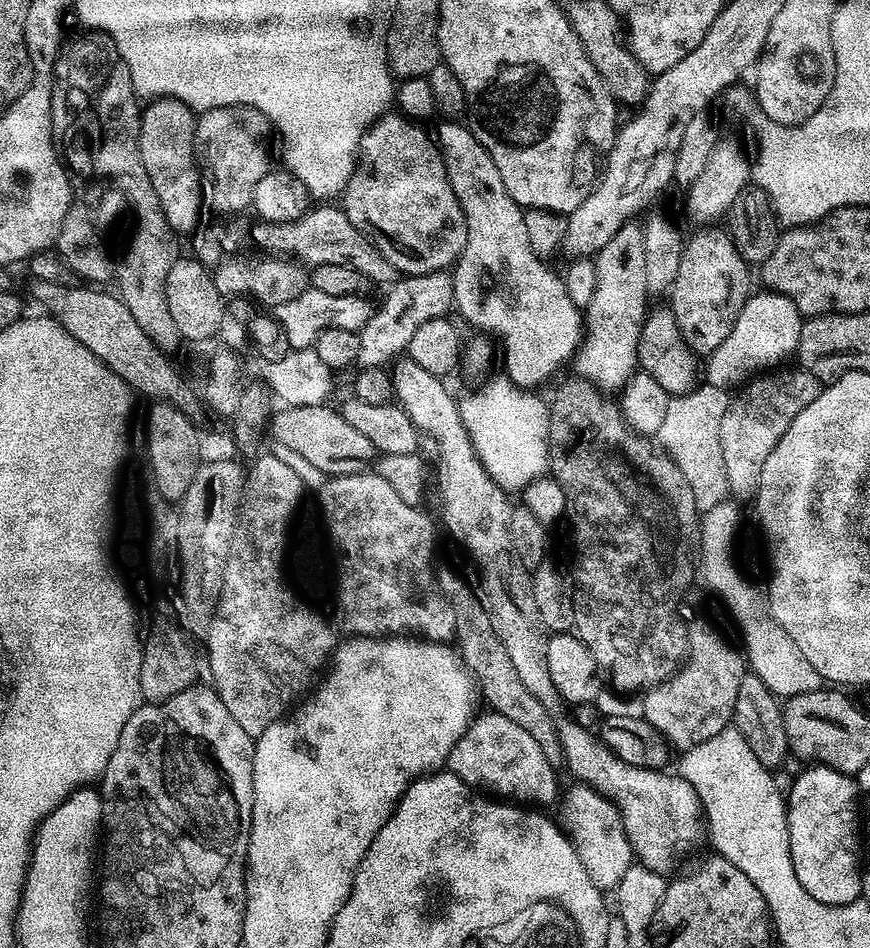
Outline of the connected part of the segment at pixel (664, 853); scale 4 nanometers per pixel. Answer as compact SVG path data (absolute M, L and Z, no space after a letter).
M572 718L555 721L556 738L560 744L563 763L568 763L568 768L577 776L581 785L599 792L605 800L615 805L619 813L620 822L624 827L624 834L632 847L632 855L645 868L652 872L669 874L680 864L683 856L688 856L700 843L706 840L706 821L702 815L698 794L679 774L667 776L668 772L655 768L639 768L622 762L600 739L589 729L575 723Z

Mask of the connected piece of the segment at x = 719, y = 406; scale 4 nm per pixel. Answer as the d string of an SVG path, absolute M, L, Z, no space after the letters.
M707 382L681 396L671 397L667 404L664 420L654 437L660 450L668 456L672 463L678 466L678 470L684 475L685 484L688 484L688 491L692 492L692 511L695 513L700 512L700 502L698 500L702 496L708 496L708 500L712 500L716 496L710 496L710 490L714 494L718 490L718 494L720 494L720 492L724 492L722 491L722 484L728 484L722 482L722 473L725 472L725 466L720 464L722 456L718 456L718 451L721 450L721 446L716 446L716 441L720 439L720 420L728 408L729 399L729 393L725 389L714 387Z

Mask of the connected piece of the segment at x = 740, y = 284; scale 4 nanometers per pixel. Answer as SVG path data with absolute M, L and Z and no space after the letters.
M720 226L697 227L696 233L690 238L687 237L684 253L678 262L678 274L670 289L670 297L672 296L670 307L678 322L678 330L682 330L686 346L690 346L692 352L704 358L711 356L714 350L718 350L718 346L726 342L730 330L734 330L734 322L748 300L750 295L748 287L752 284L751 278L748 277L750 265L742 258L742 254L738 254L736 244L727 231L723 227L716 227Z

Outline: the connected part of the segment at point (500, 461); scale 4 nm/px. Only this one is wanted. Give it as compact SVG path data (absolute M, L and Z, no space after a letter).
M507 374L499 375L480 392L459 401L460 417L487 475L504 491L520 492L549 469L548 404L537 393L517 387Z

